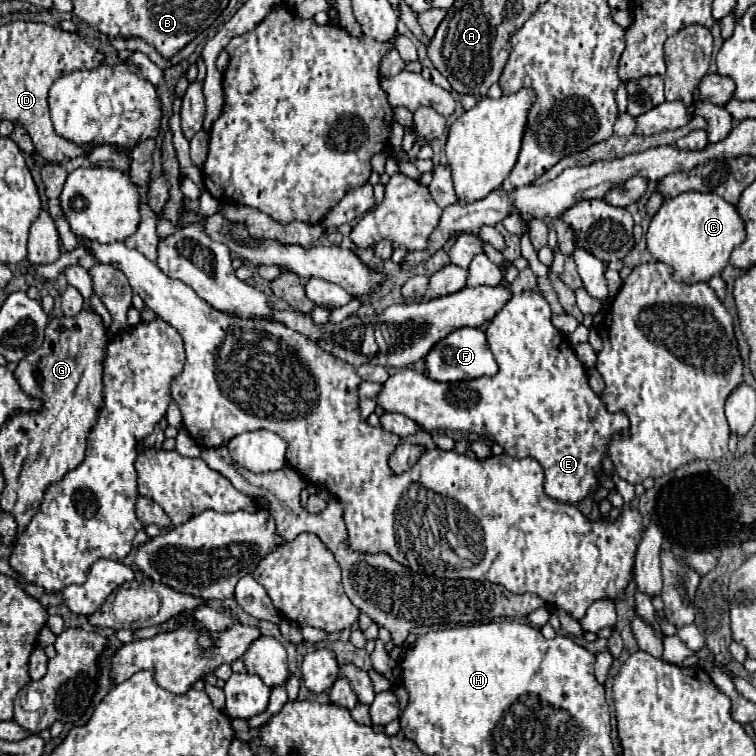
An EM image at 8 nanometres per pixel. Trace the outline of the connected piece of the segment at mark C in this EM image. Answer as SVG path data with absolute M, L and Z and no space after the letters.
M689 191L663 203L647 231L647 249L675 269L675 279L685 283L709 281L729 263L731 251L745 241L745 223L737 207L717 193Z

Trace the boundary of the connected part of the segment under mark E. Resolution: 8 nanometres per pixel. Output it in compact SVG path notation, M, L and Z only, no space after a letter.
M525 289L513 295L507 305L493 317L485 333L489 347L495 351L495 359L499 363L497 375L471 381L441 383L415 369L401 369L385 381L383 389L375 397L377 405L385 413L401 413L417 421L425 431L473 431L499 443L509 457L533 457L545 471L545 493L557 501L569 501L571 505L579 503L597 485L595 473L601 471L601 459L607 453L609 437L615 433L627 433L627 417L623 413L607 413L599 395L591 391L585 367L575 357L573 349L569 349L567 337L563 337L551 325L551 309L537 291Z

